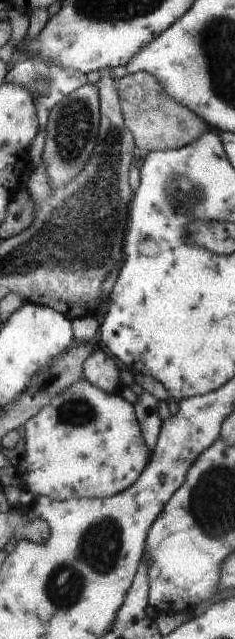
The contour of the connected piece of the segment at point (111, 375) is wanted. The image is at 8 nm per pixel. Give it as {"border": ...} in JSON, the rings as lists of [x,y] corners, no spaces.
{"border":[[[103,351],[92,352],[83,363],[83,379],[106,393],[118,393],[122,375],[112,357]]]}

